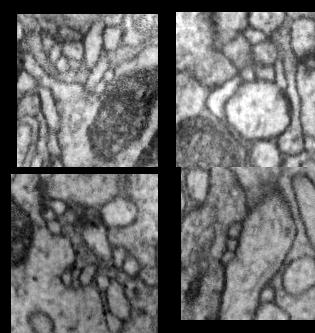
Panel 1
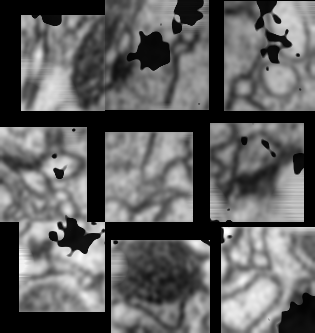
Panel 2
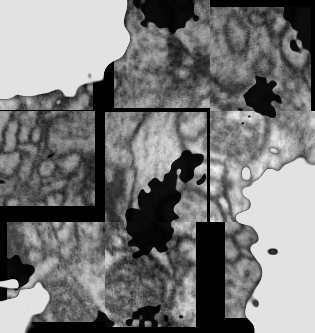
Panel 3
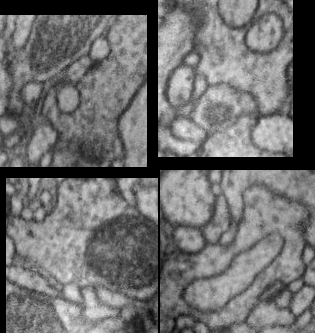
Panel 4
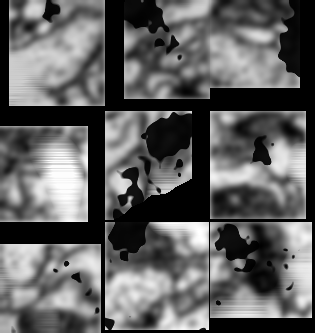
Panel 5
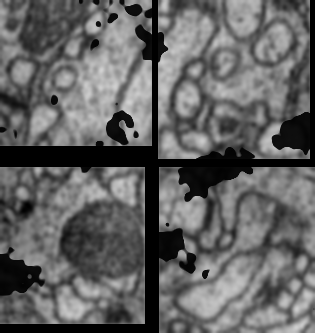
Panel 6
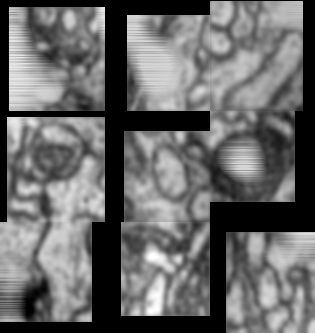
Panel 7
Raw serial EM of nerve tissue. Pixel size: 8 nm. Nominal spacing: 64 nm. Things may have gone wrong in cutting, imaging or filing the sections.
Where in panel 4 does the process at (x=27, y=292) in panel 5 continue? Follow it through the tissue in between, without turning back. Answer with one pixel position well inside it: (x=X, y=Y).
(x=221, y=221)

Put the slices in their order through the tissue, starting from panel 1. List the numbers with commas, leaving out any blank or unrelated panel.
1, 2, 6, 4, 7, 3, 5

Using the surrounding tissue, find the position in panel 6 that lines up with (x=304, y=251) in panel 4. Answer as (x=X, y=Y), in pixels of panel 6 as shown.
(x=300, y=252)

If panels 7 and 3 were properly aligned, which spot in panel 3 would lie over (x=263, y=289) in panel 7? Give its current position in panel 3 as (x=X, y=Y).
(x=1, y=139)

